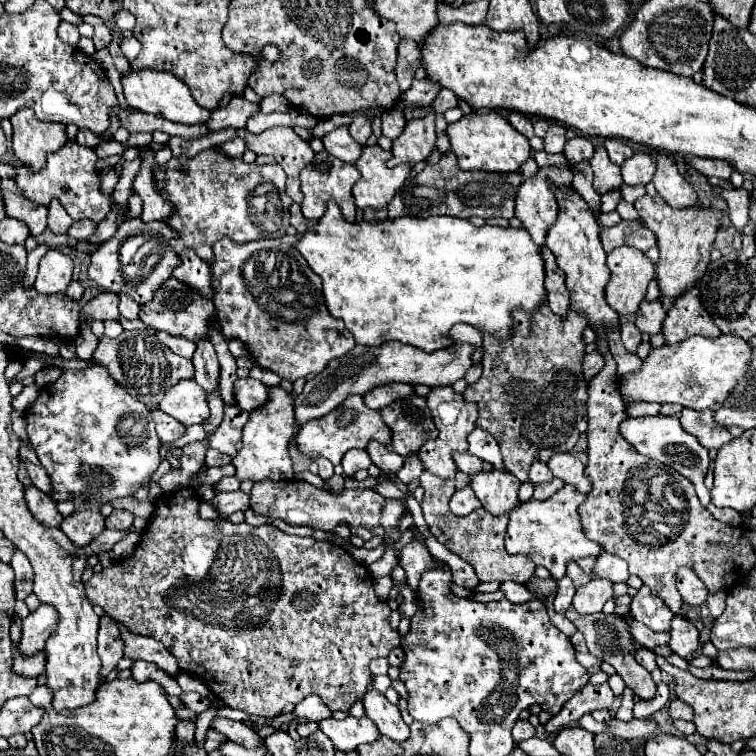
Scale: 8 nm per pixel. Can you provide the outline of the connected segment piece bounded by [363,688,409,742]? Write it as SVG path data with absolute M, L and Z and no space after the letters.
M369 688L367 694L363 696L363 708L365 708L365 716L373 720L373 724L381 734L385 734L395 742L407 740L409 726L401 720L399 708L391 704L381 692L377 692L375 688Z

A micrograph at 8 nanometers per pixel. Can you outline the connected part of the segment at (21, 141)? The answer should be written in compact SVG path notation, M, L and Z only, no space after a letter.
M29 108L17 110L9 120L13 124L13 152L23 164L31 166L33 172L45 168L47 154L67 144L63 124L37 120Z

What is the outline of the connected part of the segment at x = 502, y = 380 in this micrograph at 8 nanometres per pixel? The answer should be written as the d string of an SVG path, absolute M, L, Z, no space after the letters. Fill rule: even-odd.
M547 304L541 306L541 312L529 320L525 312L513 312L517 320L517 332L509 340L497 340L495 336L485 336L485 356L483 356L483 374L475 384L469 384L463 392L467 402L479 406L477 426L487 430L499 444L505 470L517 476L521 482L527 480L533 460L547 462L553 454L569 452L579 436L587 430L587 380L583 378L583 356L585 356L585 316L569 312L567 318L561 318L553 312L547 312Z

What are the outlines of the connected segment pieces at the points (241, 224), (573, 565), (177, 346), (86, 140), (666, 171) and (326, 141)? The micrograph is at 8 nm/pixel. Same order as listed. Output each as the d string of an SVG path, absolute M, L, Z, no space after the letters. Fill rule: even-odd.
M219 146L201 150L193 158L171 158L165 166L153 166L153 186L159 196L173 204L173 212L165 218L165 224L179 232L179 238L171 240L175 252L183 248L195 250L199 258L205 262L213 260L211 246L221 236L231 236L235 242L251 242L259 238L283 238L285 230L289 228L289 206L291 200L285 192L285 172L279 164L257 164L257 162L243 162L243 158L229 158L219 152Z
M569 562L567 564L567 576L575 582L575 586L579 588L579 586L583 586L583 584L587 584L591 578L579 568L579 564L577 562Z
M161 330L157 332L157 338L159 338L161 344L165 344L171 352L175 352L175 354L179 354L179 356L183 356L183 358L191 358L193 352L195 352L195 344L189 342L189 340L185 340L185 338L177 338L177 336L171 336L171 334L161 332Z
M86 128L79 129L75 138L75 142L88 148L95 148L101 141L102 139L98 134Z
M651 152L651 156L657 164L657 172L653 174L651 182L657 188L659 196L665 198L665 202L673 208L699 206L693 186L679 174L673 156L663 152Z
M345 126L335 128L333 132L325 134L325 136L321 138L321 142L323 142L325 150L327 150L331 156L335 156L335 158L339 158L339 160L343 160L343 162L349 162L349 164L355 164L355 162L359 160L359 156L361 156L361 150L363 150L363 146L359 146L359 144L351 138L351 134L349 134L349 130L347 130Z

